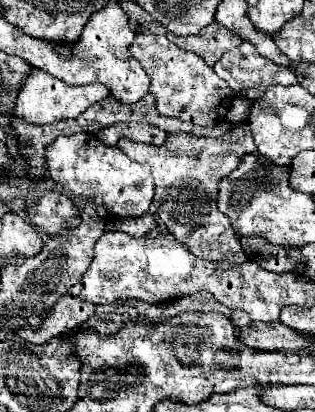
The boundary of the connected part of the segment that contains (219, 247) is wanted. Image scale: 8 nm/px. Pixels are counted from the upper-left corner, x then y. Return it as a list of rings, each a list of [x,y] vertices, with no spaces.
[[[235,126],[229,136],[205,138],[193,134],[169,134],[165,144],[143,144],[121,138],[117,142],[121,152],[131,160],[147,162],[155,178],[155,214],[177,242],[189,246],[189,250],[203,260],[243,264],[247,260],[239,238],[235,236],[229,218],[217,208],[217,184],[231,174],[245,154],[257,152],[249,128]]]

